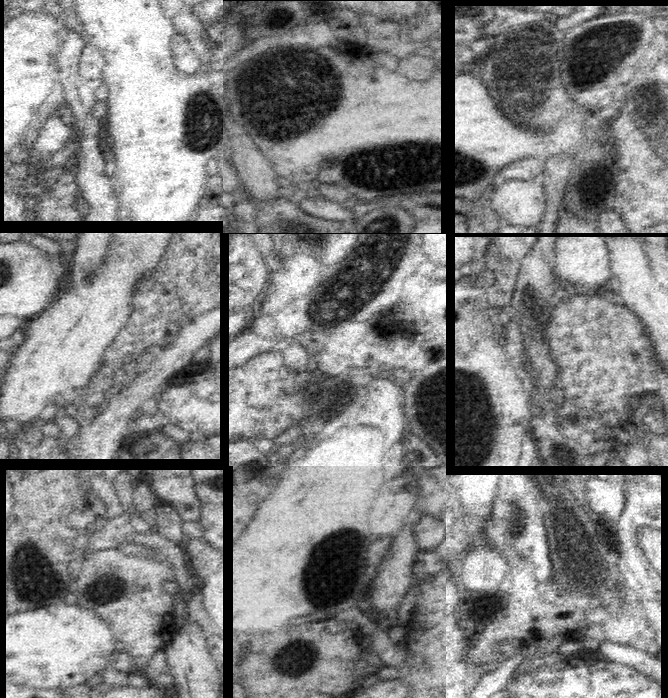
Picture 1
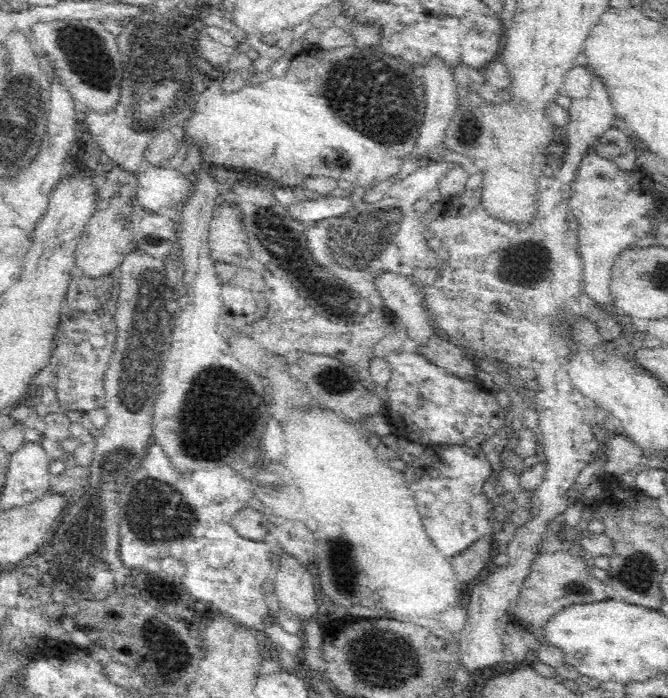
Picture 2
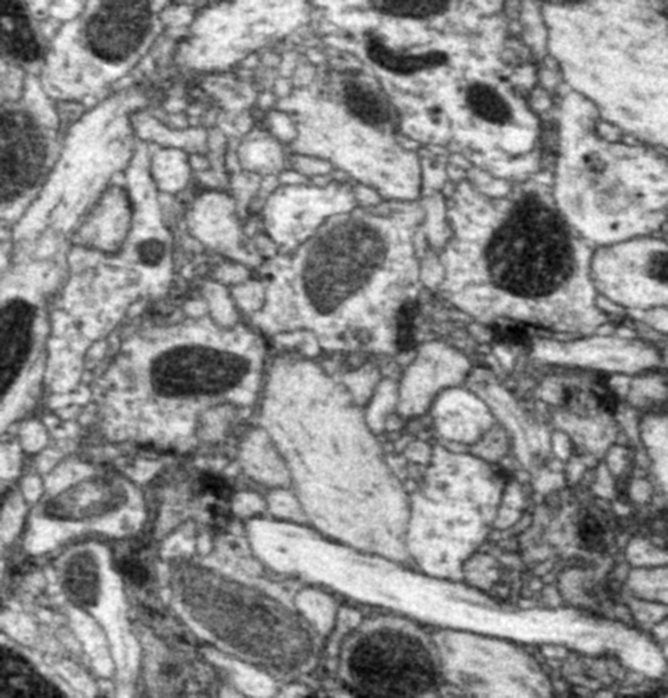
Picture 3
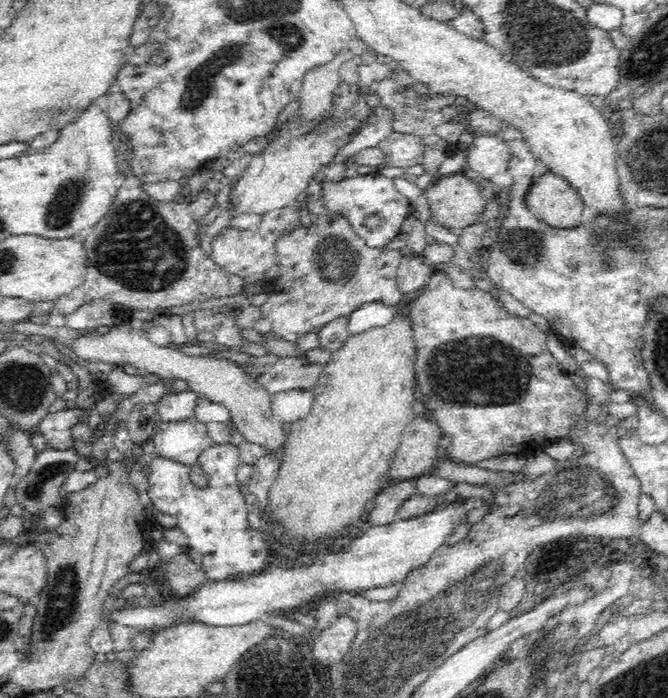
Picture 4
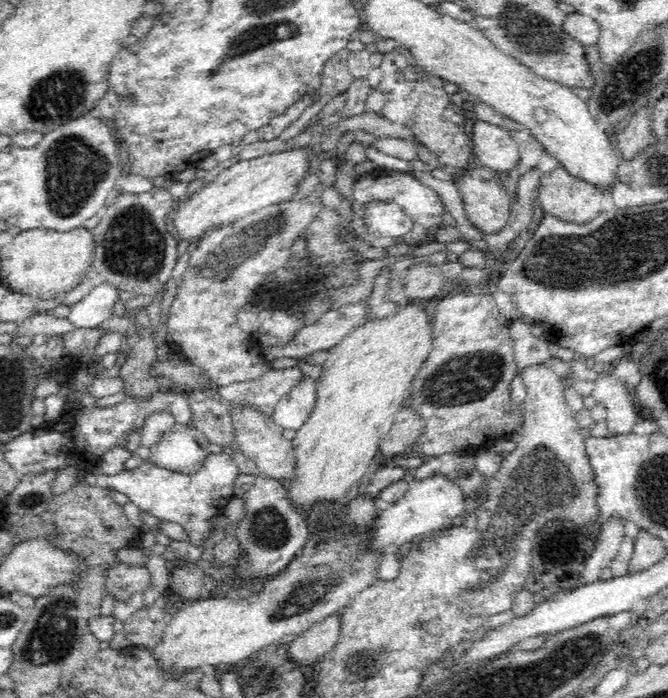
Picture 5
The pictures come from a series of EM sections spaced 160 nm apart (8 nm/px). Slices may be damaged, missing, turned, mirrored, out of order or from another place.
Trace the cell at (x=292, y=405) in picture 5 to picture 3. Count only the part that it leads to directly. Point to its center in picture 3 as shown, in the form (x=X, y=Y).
(x=384, y=400)

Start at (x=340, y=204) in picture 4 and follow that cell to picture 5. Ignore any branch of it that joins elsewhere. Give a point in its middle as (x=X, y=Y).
(x=422, y=203)

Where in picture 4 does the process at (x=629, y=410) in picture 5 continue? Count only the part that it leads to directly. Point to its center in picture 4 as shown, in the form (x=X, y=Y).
(x=654, y=431)

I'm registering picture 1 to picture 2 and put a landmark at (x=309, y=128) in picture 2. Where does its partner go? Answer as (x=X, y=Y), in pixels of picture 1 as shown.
(x=353, y=128)

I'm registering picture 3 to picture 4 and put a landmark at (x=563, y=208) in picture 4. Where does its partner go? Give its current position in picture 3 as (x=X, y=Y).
(x=102, y=213)

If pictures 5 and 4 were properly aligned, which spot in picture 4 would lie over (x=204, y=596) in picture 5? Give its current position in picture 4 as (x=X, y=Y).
(x=206, y=599)

